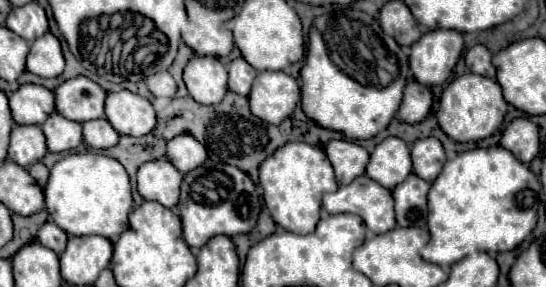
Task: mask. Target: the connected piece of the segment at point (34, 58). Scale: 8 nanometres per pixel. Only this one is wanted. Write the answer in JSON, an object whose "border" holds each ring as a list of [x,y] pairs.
{"border":[[[51,31],[33,41],[31,51],[27,55],[27,69],[41,77],[57,77],[63,73],[65,57],[61,41]]]}

